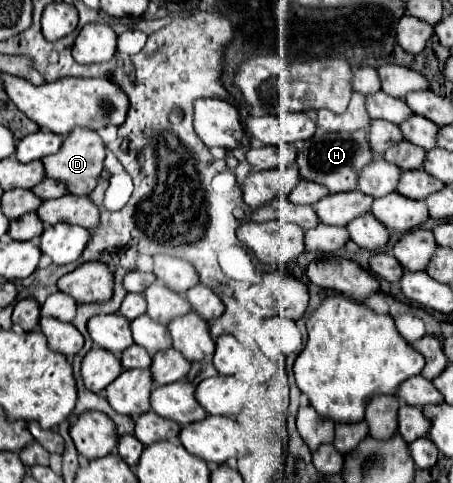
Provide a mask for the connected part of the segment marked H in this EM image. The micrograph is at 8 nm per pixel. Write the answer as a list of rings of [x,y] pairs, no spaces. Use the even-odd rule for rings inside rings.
[[[365,130],[355,132],[317,132],[313,138],[305,140],[299,154],[297,154],[297,166],[299,174],[305,180],[323,184],[329,192],[347,192],[355,190],[357,184],[357,172],[373,158],[371,150],[367,148]],[[361,156],[361,162],[359,162]]]

